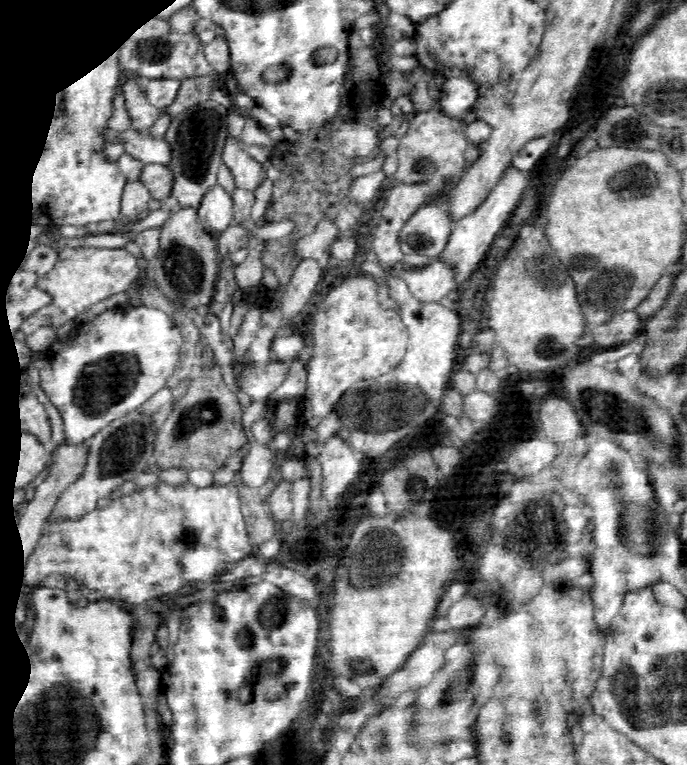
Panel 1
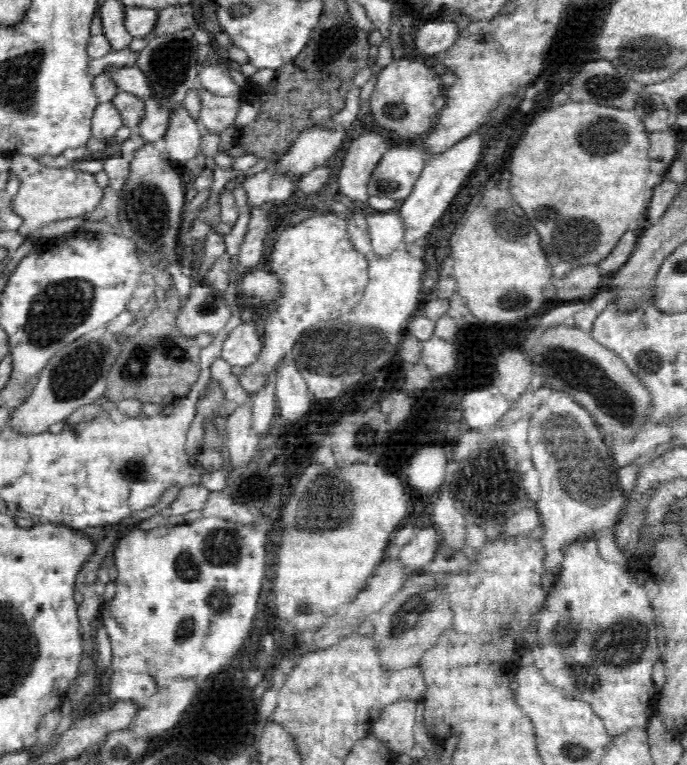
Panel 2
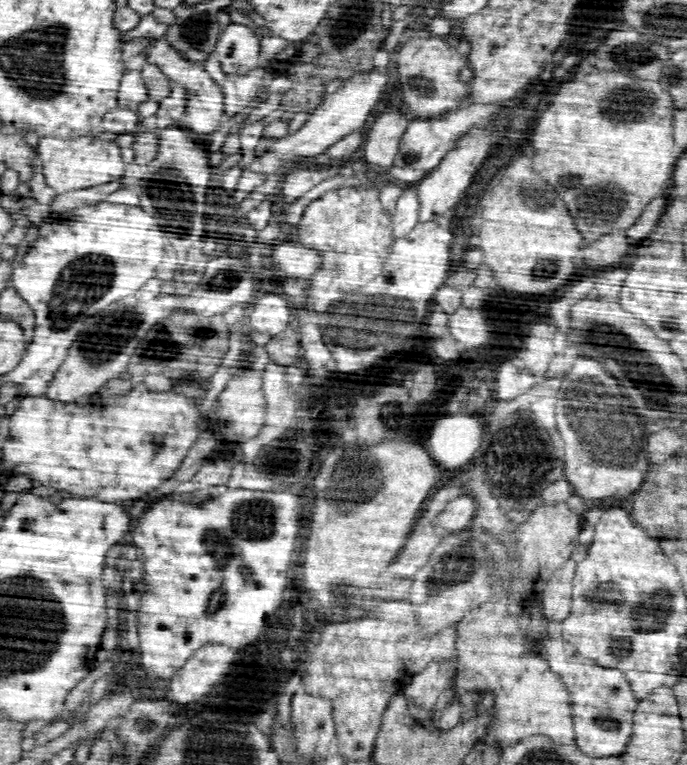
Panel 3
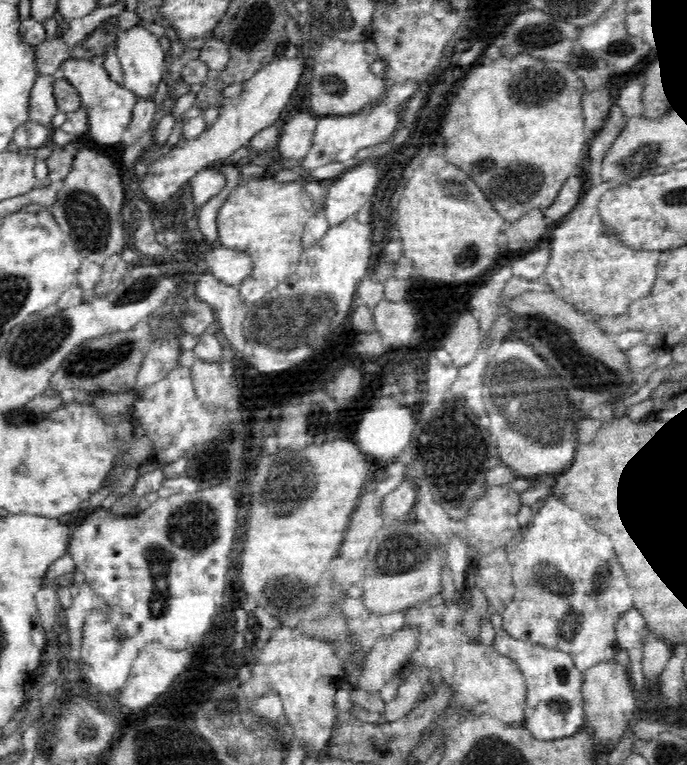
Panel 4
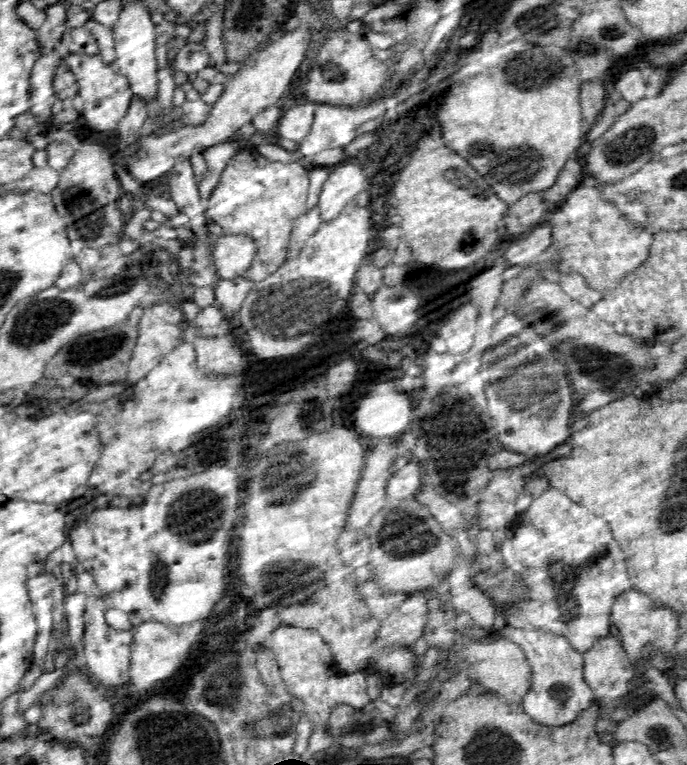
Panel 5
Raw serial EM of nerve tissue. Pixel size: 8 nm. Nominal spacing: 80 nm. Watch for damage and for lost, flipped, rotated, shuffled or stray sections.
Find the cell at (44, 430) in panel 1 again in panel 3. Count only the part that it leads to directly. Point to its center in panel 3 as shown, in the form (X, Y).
(11, 304)

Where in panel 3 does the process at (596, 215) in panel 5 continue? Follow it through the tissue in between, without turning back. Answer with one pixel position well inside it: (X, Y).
(686, 310)

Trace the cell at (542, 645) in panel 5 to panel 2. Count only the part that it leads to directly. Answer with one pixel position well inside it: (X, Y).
(571, 738)

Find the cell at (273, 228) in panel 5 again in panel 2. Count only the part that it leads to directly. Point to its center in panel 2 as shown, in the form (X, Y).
(322, 277)

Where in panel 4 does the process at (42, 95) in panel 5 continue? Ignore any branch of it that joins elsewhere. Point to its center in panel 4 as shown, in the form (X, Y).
(43, 104)

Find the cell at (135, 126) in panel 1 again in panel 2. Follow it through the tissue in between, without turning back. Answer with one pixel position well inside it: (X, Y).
(113, 13)

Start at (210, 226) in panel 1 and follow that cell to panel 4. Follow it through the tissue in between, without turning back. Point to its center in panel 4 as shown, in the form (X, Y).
(110, 107)

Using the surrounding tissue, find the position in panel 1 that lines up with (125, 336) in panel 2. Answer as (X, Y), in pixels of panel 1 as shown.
(170, 406)

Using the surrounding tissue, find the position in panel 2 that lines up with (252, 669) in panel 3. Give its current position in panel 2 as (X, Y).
(223, 695)

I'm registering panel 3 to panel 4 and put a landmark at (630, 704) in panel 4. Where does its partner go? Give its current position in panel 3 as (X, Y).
(682, 726)

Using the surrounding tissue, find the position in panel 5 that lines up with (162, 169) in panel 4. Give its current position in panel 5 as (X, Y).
(158, 157)

